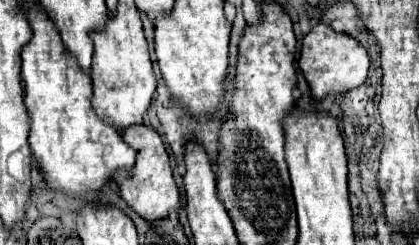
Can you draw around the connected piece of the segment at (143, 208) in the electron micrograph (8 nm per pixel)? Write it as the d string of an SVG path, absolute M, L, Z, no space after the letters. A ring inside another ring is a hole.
M141 123L141 125L133 125L133 127L125 129L125 133L121 133L121 137L137 153L133 169L129 169L129 173L117 173L117 177L113 179L121 191L121 197L149 223L163 219L163 217L175 217L175 213L179 209L179 189L173 179L169 155L165 151L165 145L163 145L159 133L153 127L147 127Z

